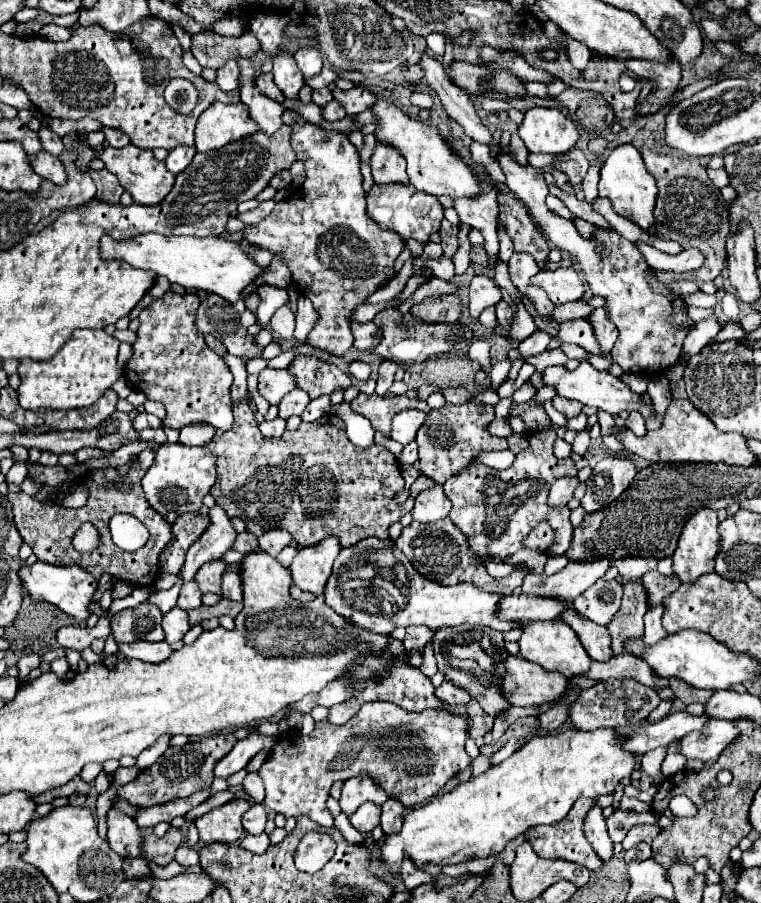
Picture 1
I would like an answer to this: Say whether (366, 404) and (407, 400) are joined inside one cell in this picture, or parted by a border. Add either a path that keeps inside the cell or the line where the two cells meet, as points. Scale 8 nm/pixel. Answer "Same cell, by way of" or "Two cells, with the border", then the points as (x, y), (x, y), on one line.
Same cell, by way of (386, 403)

